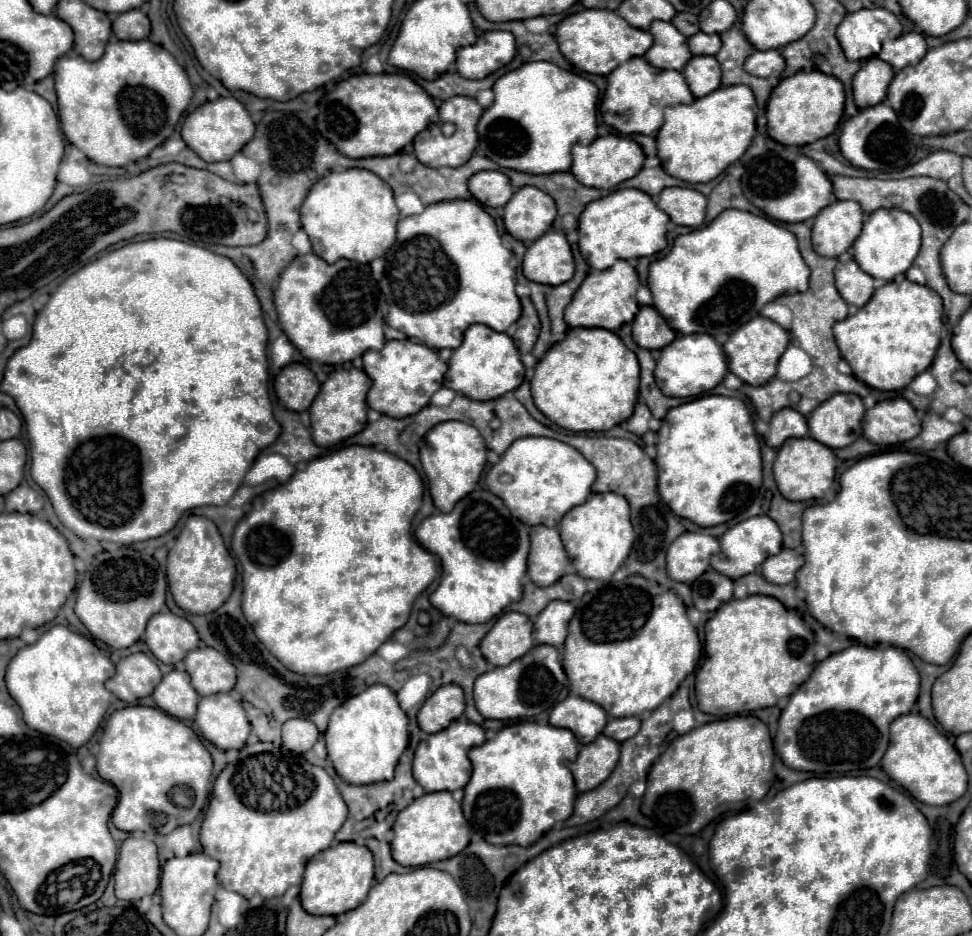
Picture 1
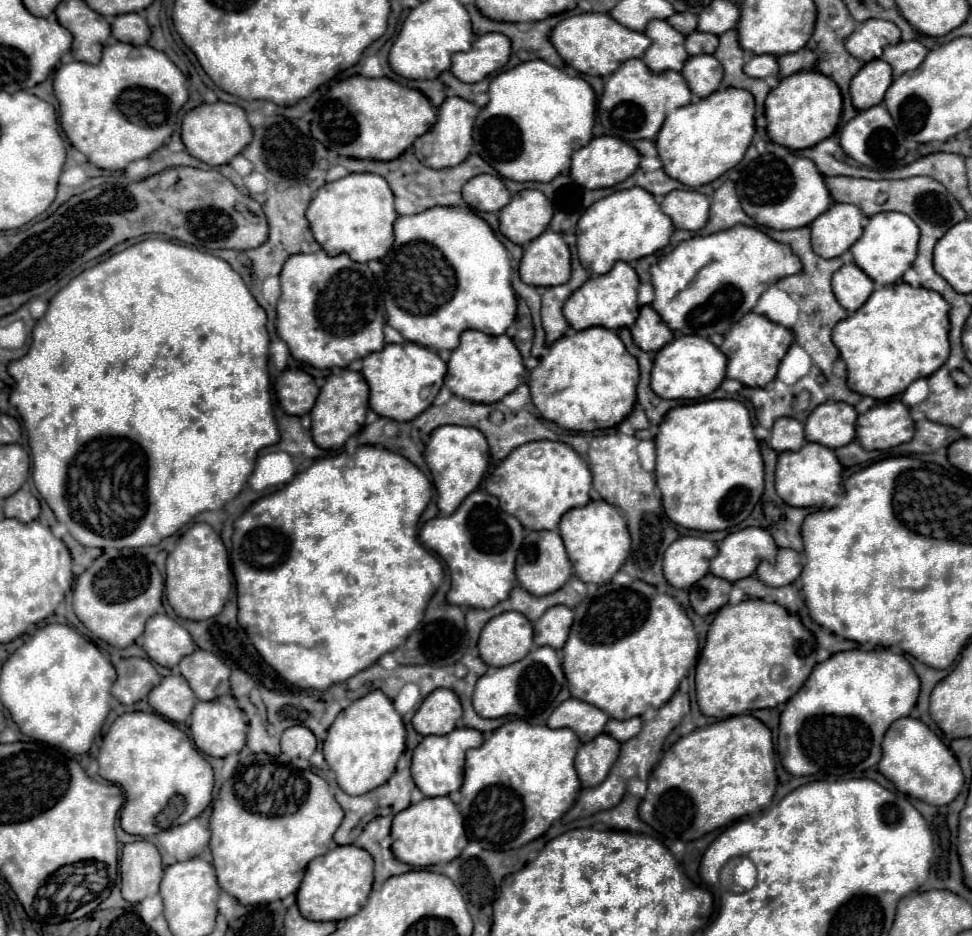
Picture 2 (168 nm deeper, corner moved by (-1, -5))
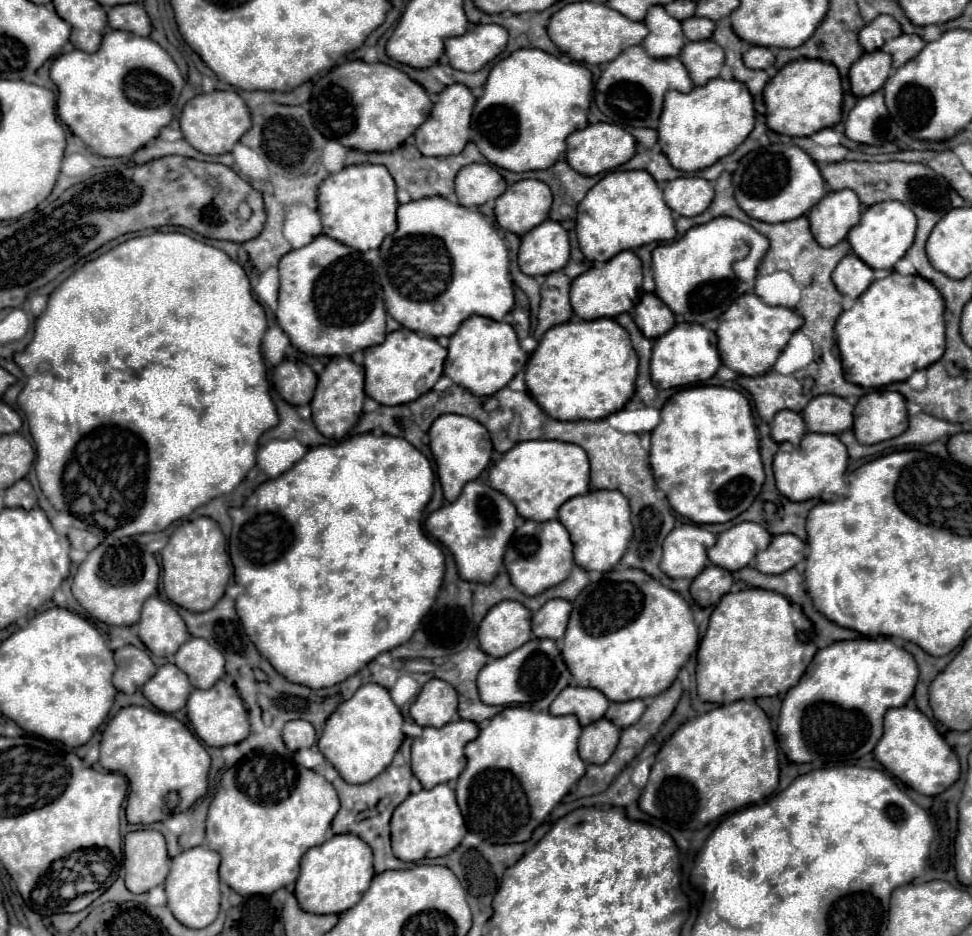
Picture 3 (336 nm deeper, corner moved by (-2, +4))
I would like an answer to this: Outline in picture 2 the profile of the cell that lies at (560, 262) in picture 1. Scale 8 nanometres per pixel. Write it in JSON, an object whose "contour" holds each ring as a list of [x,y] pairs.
{"contour":[[[547,230],[525,246],[519,266],[521,280],[531,286],[559,286],[571,276],[571,254],[559,232]]]}

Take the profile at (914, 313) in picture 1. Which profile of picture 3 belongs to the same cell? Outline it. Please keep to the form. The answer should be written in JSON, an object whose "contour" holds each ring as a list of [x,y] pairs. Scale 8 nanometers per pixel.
{"contour":[[[892,271],[888,277],[874,281],[852,309],[844,311],[836,321],[836,337],[846,381],[860,387],[884,387],[896,381],[906,381],[914,371],[926,369],[944,355],[944,301],[938,289],[920,275],[900,275]]]}

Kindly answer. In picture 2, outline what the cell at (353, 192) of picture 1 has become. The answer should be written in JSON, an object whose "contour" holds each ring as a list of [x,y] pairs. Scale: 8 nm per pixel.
{"contour":[[[349,174],[321,186],[307,208],[313,238],[329,256],[349,254],[355,262],[381,260],[393,246],[393,222],[397,220],[393,192],[377,174]]]}

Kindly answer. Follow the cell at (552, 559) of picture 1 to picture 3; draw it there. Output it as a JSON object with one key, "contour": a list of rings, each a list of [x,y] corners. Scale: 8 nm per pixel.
{"contour":[[[558,519],[544,521],[544,523],[522,521],[522,525],[518,525],[518,529],[514,531],[504,553],[504,567],[508,569],[512,585],[528,597],[534,597],[562,583],[570,575],[572,565],[574,565],[572,543],[564,525]]]}

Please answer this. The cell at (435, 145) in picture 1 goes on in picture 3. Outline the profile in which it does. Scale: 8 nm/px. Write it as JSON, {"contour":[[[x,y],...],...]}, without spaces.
{"contour":[[[450,85],[446,87],[440,95],[438,101],[434,103],[434,109],[430,117],[426,119],[424,125],[420,125],[414,133],[416,137],[416,147],[420,149],[422,155],[428,157],[448,157],[448,155],[458,155],[464,145],[468,143],[468,133],[470,133],[470,115],[474,107],[474,95],[466,85]]]}

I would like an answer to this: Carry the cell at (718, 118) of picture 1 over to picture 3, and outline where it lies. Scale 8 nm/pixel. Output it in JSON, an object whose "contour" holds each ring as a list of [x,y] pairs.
{"contour":[[[718,77],[702,87],[694,87],[690,93],[666,93],[664,111],[658,125],[658,145],[676,169],[694,173],[734,153],[752,129],[754,105],[750,91],[736,79],[724,81]]]}

